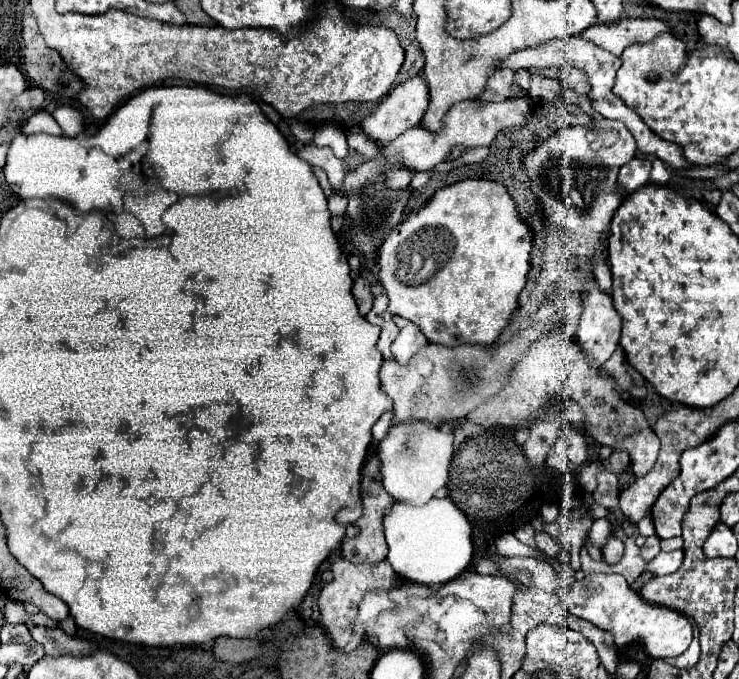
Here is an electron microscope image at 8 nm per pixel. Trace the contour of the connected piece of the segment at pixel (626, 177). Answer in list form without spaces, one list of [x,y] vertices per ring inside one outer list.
[[[633,158],[625,166],[621,166],[617,186],[627,194],[635,192],[637,188],[641,188],[643,184],[649,182],[649,172],[651,172],[651,162],[649,160]]]

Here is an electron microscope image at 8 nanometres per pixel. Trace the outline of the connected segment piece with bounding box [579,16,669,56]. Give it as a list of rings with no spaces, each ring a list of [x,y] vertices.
[[[619,18],[619,22],[613,22],[611,26],[599,26],[593,24],[583,34],[581,38],[587,38],[589,42],[595,42],[595,46],[621,56],[625,46],[633,42],[649,42],[655,38],[659,32],[667,32],[669,28],[659,22],[659,20],[639,20],[639,18]]]

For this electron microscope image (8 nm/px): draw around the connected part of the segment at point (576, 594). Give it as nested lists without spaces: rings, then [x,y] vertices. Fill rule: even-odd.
[[[587,574],[573,584],[571,592],[557,590],[557,596],[563,608],[573,616],[587,620],[601,630],[611,630],[617,648],[639,642],[651,658],[673,658],[683,654],[693,640],[693,626],[687,616],[665,606],[649,604],[627,584],[621,574]]]

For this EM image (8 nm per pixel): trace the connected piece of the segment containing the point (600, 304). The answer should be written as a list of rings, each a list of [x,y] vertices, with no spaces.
[[[595,284],[595,290],[591,290],[587,302],[583,302],[583,318],[577,338],[583,348],[593,354],[597,366],[601,366],[619,344],[621,318],[611,304],[611,296],[603,292],[599,284]]]

